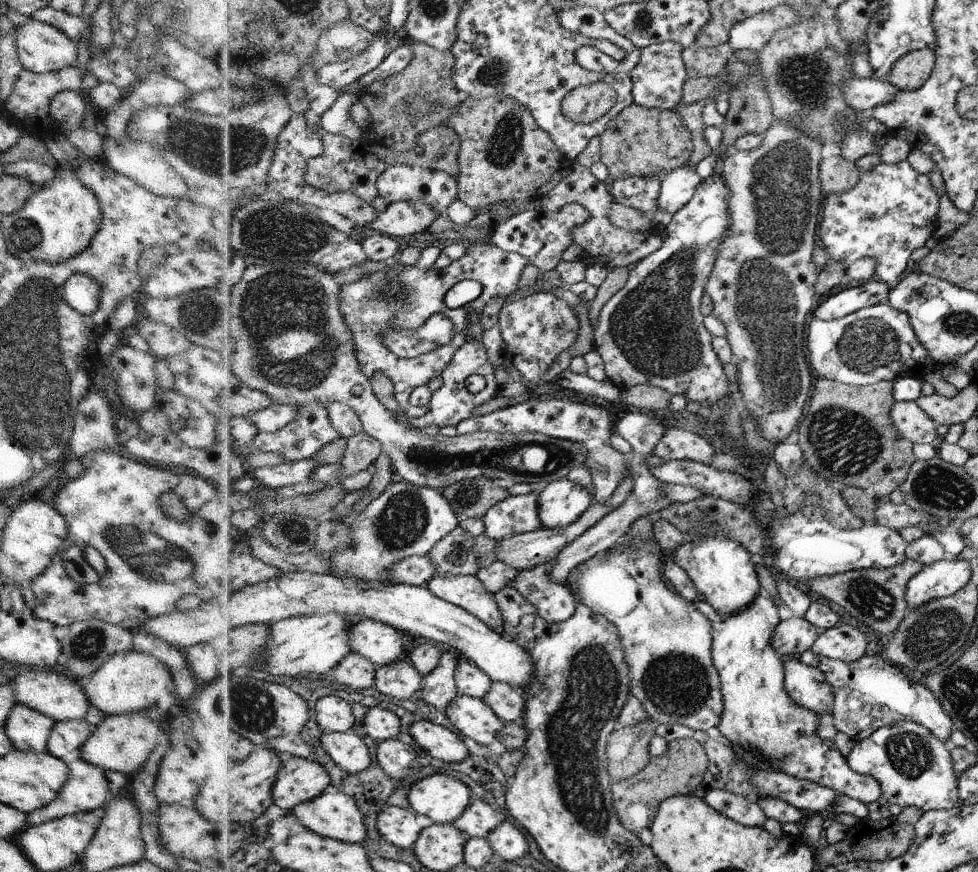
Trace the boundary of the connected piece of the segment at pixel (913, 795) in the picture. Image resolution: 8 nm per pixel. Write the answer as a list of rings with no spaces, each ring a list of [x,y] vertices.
[[[912,721],[880,727],[868,738],[856,742],[846,757],[850,768],[861,775],[873,776],[881,785],[881,796],[903,809],[916,806],[923,812],[948,810],[960,802],[960,774],[944,741],[930,729]]]

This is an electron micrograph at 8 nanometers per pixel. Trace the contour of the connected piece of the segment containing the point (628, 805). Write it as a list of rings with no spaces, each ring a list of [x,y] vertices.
[[[691,737],[676,738],[669,743],[664,756],[653,757],[636,776],[628,780],[613,783],[614,810],[630,832],[639,835],[644,828],[653,826],[661,804],[678,795],[703,794],[704,774],[708,766],[708,757],[699,742]]]

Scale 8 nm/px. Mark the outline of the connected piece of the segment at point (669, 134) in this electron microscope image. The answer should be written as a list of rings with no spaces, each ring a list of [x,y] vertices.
[[[637,105],[625,108],[600,135],[602,162],[610,172],[609,182],[630,176],[658,176],[687,164],[694,150],[690,130],[684,126],[679,112],[672,108],[651,108]]]

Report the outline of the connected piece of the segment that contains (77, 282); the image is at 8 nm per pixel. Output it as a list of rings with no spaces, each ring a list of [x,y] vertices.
[[[74,274],[63,284],[63,298],[82,315],[91,315],[98,308],[100,287],[86,274]]]

